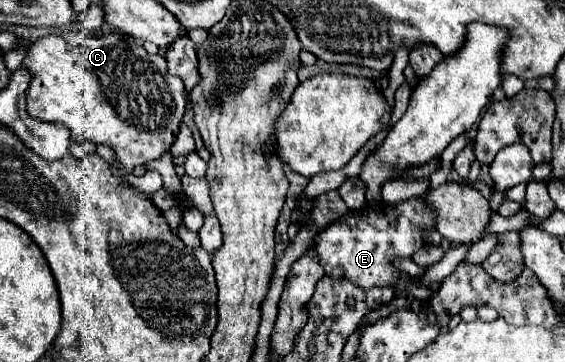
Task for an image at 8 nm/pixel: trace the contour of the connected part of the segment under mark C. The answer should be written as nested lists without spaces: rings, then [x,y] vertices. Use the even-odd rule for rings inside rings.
[[[83,31],[47,35],[27,47],[23,67],[31,75],[27,89],[27,113],[39,121],[57,121],[69,127],[75,141],[107,143],[127,173],[135,167],[159,159],[169,151],[179,133],[185,113],[183,81],[169,75],[167,63],[159,55],[149,55],[137,41],[127,41],[121,35],[87,35]]]

